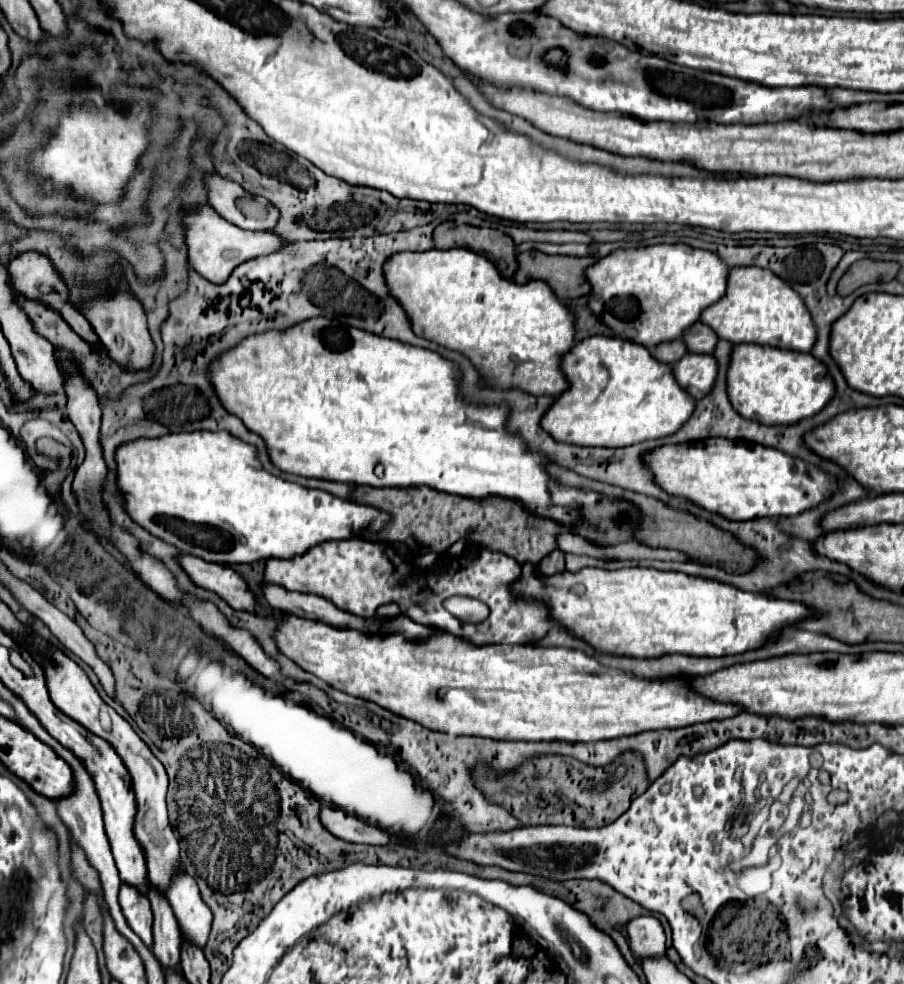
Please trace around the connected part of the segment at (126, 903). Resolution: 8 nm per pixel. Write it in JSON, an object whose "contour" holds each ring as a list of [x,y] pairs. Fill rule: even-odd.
{"contour":[[[122,885],[120,907],[122,907],[122,913],[128,921],[128,925],[132,927],[132,931],[144,941],[144,945],[148,949],[152,949],[152,945],[154,945],[154,937],[152,937],[154,915],[152,915],[152,907],[150,907],[148,897],[138,895],[138,891],[130,889],[130,885]]]}

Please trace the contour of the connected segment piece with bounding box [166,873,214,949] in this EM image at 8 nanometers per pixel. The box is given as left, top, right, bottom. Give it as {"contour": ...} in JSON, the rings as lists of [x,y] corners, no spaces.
{"contour":[[[186,873],[180,877],[174,877],[166,897],[174,909],[182,937],[186,937],[192,945],[198,945],[200,949],[204,949],[210,937],[214,917],[210,907],[202,901],[202,895],[194,877]]]}

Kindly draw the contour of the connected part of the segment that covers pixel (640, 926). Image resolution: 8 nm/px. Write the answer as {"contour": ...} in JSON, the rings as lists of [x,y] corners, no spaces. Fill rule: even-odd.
{"contour":[[[640,915],[628,921],[626,925],[628,937],[630,937],[630,949],[636,957],[656,957],[666,951],[664,947],[664,929],[660,921],[652,915]]]}

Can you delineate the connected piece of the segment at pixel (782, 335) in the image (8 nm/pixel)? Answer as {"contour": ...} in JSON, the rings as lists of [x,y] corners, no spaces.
{"contour":[[[732,267],[726,295],[702,313],[702,323],[708,323],[720,339],[732,343],[756,343],[780,349],[810,353],[818,337],[818,329],[802,297],[786,285],[778,275],[760,267]]]}

